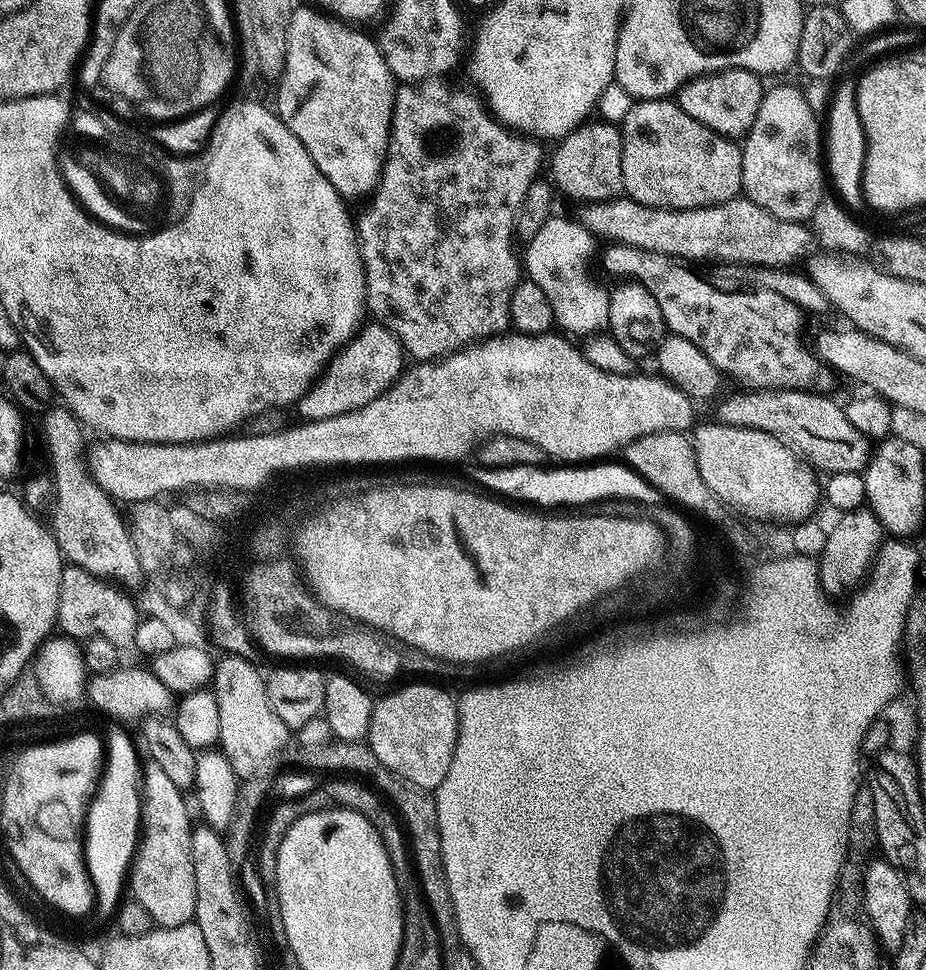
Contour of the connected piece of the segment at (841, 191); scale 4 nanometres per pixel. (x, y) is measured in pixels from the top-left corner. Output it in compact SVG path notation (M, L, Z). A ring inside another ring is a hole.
M844 78L834 92L828 122L824 124L824 154L826 157L826 172L839 201L852 212L865 205L863 194L863 175L865 160L865 134L861 116L858 114L856 100L857 79Z

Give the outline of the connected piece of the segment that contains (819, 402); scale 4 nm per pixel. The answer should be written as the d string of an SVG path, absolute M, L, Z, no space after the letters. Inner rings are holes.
M762 388L728 396L716 408L715 419L726 426L762 430L788 444L813 468L824 474L863 473L874 455L873 441L846 418L843 407L816 390ZM824 471L824 472L823 472Z

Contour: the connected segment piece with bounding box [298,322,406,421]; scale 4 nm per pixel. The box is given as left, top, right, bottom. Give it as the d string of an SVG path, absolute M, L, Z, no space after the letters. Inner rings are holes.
M375 322L365 323L328 361L328 367L320 373L308 393L300 397L298 409L300 408L301 414L304 415L301 417L305 421L325 420L374 402L374 398L378 398L400 379L406 368L404 360L406 361L404 347L389 328Z

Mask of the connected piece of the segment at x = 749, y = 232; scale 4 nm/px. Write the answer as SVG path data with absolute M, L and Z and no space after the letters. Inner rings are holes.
M613 198L594 200L581 208L584 209L578 213L580 224L601 241L676 256L689 262L712 260L726 264L782 268L795 265L795 260L809 251L808 243L812 244L814 240L801 221L778 218L770 214L770 210L762 210L762 206L747 198L727 200L705 208L655 208L642 206L627 198Z

